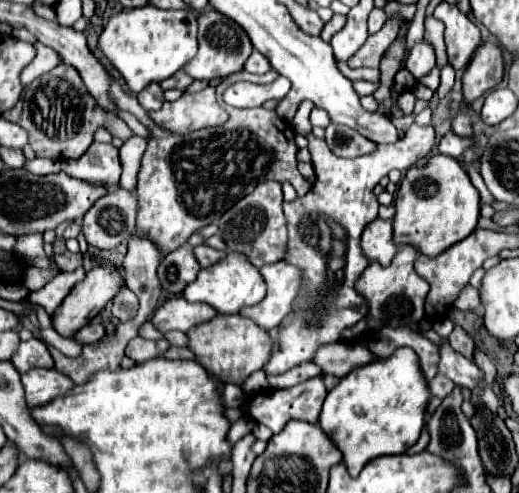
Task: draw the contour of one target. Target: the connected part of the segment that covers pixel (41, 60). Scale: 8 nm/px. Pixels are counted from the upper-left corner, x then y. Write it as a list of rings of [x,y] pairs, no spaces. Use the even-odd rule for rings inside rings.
[[[35,44],[35,46],[37,46],[35,60],[27,68],[23,68],[23,72],[21,72],[21,84],[23,86],[31,84],[31,80],[35,80],[37,76],[49,72],[53,66],[57,66],[61,62],[59,56],[57,56],[57,52],[53,52],[51,48],[47,48],[43,44]]]

